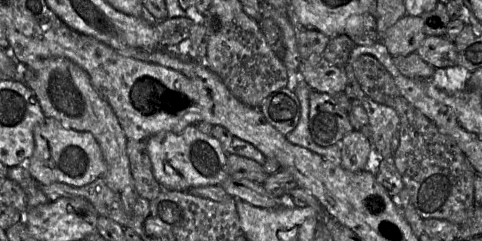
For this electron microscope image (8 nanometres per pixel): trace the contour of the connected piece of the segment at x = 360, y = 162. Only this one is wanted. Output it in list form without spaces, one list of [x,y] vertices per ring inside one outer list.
[[[353,130],[338,143],[341,149],[341,166],[351,172],[364,171],[372,144],[360,131]]]

